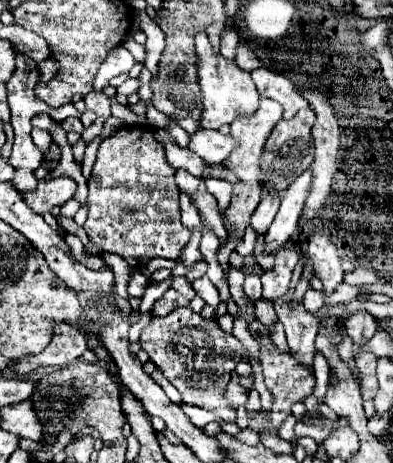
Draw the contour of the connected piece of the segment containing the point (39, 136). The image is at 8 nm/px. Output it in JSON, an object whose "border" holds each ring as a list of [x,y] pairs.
{"border":[[[32,129],[32,139],[34,139],[34,143],[42,149],[43,153],[48,151],[50,145],[52,145],[52,137],[50,137],[50,133],[44,131],[44,129]]]}

